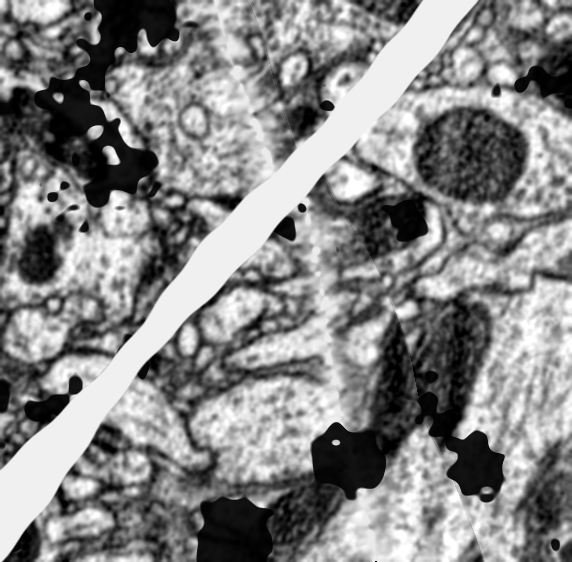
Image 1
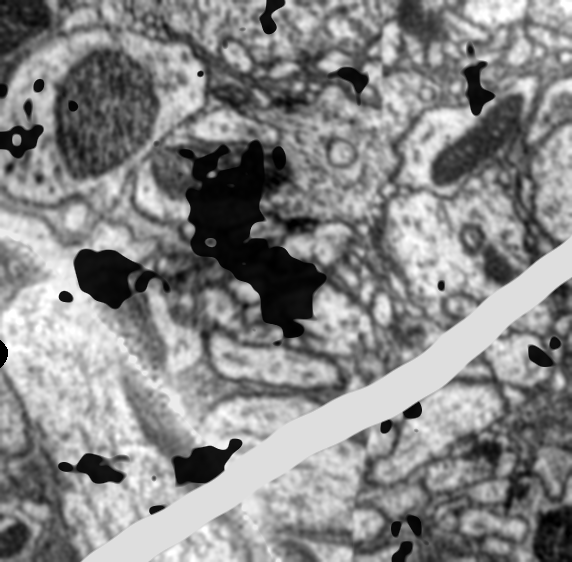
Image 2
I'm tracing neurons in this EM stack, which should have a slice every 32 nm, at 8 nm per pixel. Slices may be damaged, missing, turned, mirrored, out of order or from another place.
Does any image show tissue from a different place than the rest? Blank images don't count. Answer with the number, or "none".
none

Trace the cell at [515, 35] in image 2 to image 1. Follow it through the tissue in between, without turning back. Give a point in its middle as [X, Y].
[12, 50]

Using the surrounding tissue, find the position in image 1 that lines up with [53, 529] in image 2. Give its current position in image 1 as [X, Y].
[535, 549]

